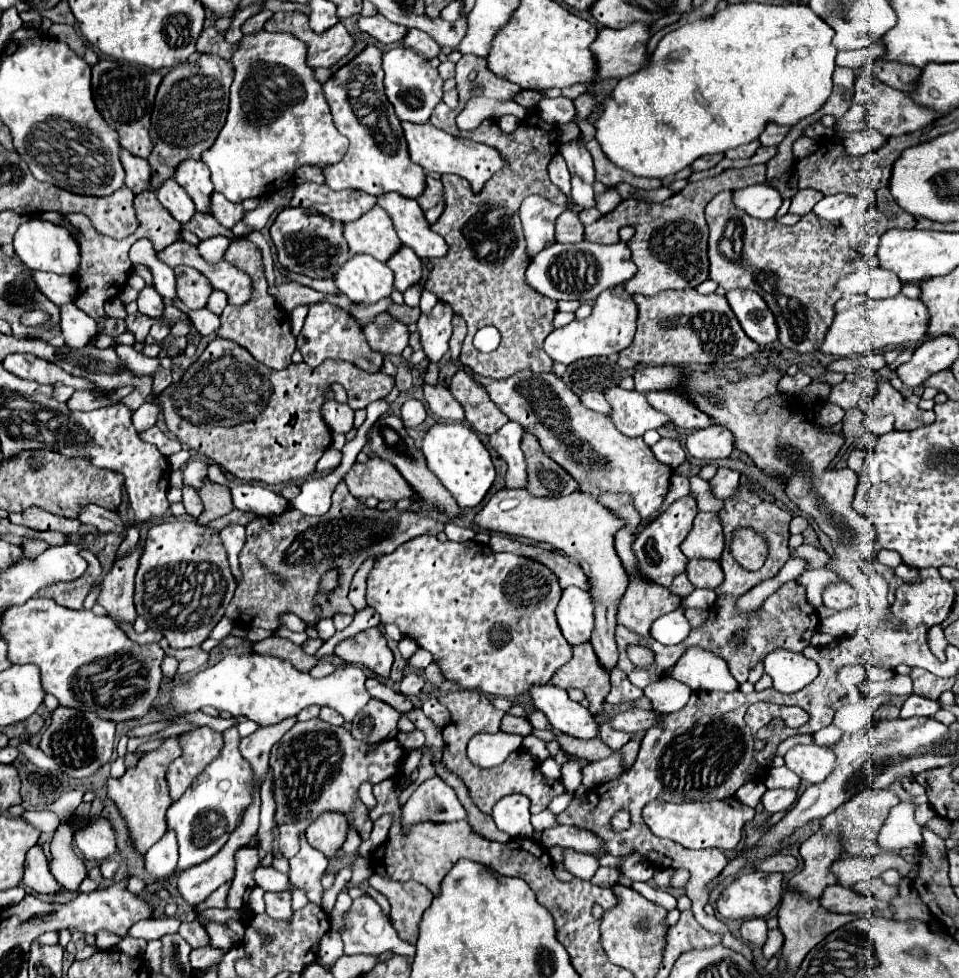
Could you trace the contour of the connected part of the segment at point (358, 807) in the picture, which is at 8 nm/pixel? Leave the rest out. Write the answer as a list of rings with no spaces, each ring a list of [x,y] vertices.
[[[310,719],[310,729],[290,729],[276,745],[270,757],[270,767],[276,777],[276,789],[274,789],[274,799],[276,799],[276,825],[278,825],[278,847],[286,859],[298,853],[300,843],[298,843],[298,833],[304,831],[310,825],[310,819],[316,819],[322,811],[354,811],[354,821],[352,825],[358,829],[362,839],[370,837],[372,831],[372,821],[368,817],[368,807],[360,803],[358,799],[358,787],[364,781],[370,783],[380,783],[382,779],[390,779],[400,773],[400,763],[404,757],[404,749],[400,747],[398,741],[388,739],[376,747],[374,753],[368,753],[368,745],[362,741],[356,741],[350,731],[344,727],[334,727],[322,719]]]

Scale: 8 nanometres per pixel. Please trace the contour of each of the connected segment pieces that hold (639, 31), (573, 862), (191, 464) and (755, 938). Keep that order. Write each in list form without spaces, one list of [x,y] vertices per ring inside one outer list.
[[[638,23],[638,27],[628,27],[628,29],[610,29],[610,27],[604,27],[598,31],[598,37],[594,39],[594,43],[590,45],[590,51],[594,53],[594,59],[596,59],[596,77],[592,79],[592,83],[580,83],[580,85],[574,85],[574,87],[566,87],[562,89],[562,95],[564,97],[570,97],[570,99],[576,99],[578,95],[586,93],[594,83],[598,81],[604,81],[604,79],[622,79],[626,75],[632,75],[636,73],[640,67],[646,65],[646,43],[650,39],[650,25],[642,27],[642,23]]]
[[[562,849],[564,851],[564,861],[562,865],[574,875],[574,877],[580,877],[584,881],[590,881],[592,875],[596,873],[596,869],[600,867],[598,861],[590,855],[582,855],[574,849]]]
[[[192,459],[188,461],[188,465],[184,467],[184,485],[192,485],[196,489],[200,489],[202,479],[208,475],[206,471],[206,461],[200,459]]]
[[[746,919],[738,927],[740,937],[750,945],[750,947],[762,947],[766,943],[766,921],[764,919]]]

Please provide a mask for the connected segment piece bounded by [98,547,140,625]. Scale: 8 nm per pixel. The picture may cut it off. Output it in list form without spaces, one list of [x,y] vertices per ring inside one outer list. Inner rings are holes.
[[[140,547],[126,559],[114,563],[112,571],[102,581],[102,593],[98,597],[98,605],[102,605],[114,621],[122,621],[128,625],[134,625],[138,617],[132,603],[138,555],[140,555]]]

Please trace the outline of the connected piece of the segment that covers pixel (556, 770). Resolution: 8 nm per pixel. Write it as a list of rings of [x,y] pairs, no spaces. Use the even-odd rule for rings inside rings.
[[[548,757],[548,759],[544,759],[544,761],[540,763],[540,771],[542,771],[544,777],[548,777],[548,779],[554,779],[554,781],[560,781],[560,779],[562,779],[560,765],[558,765],[552,757]]]

